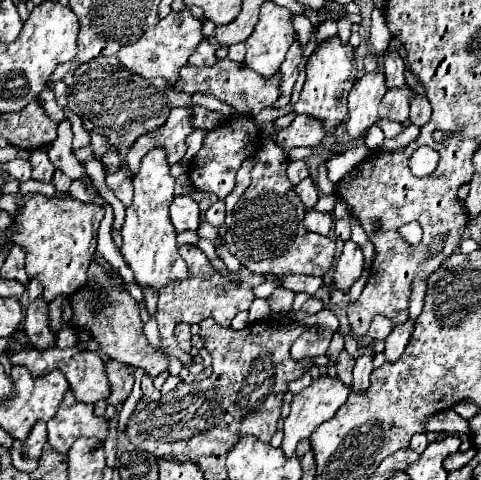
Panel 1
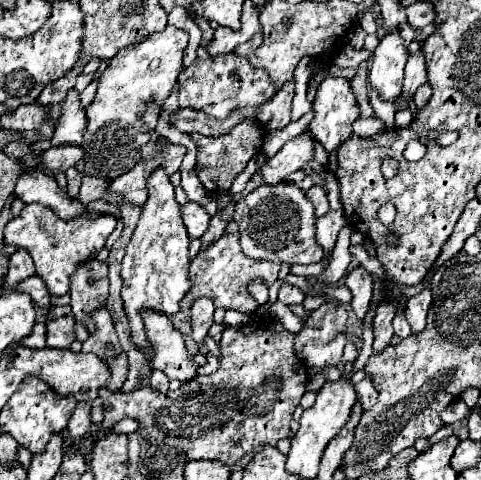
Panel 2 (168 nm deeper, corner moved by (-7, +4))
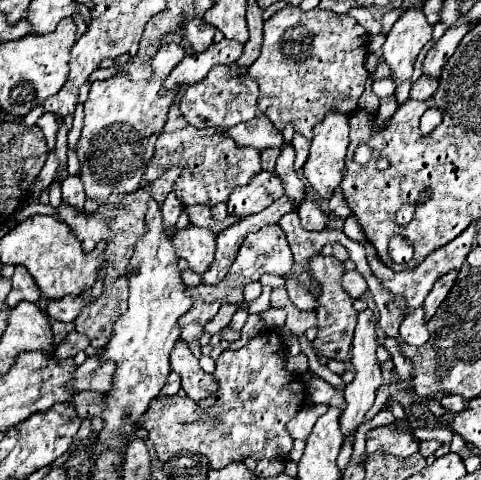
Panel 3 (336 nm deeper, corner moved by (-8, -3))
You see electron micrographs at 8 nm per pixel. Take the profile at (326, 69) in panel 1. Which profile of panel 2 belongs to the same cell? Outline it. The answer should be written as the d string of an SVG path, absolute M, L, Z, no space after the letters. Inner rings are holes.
M325 78L313 102L315 118L309 132L323 144L327 154L333 154L351 134L351 124L359 118L359 106L353 90L343 78Z

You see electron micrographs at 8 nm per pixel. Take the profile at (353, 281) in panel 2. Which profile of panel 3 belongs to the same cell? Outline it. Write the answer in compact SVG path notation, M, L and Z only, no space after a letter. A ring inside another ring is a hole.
M364 309L362 313L358 313L358 325L354 331L354 343L352 343L352 363L356 369L354 381L346 385L344 395L346 395L346 409L340 415L340 431L346 437L354 435L354 431L358 429L358 425L364 421L364 415L368 413L368 409L374 405L374 397L378 387L382 385L382 371L380 365L376 363L376 347L378 347L378 337L374 333L374 325L376 325L376 317L372 313L372 309Z

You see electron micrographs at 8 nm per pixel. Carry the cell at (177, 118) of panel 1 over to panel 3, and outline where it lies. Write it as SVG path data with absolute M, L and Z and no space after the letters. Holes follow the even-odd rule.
M170 167L168 171L164 171L162 177L158 177L156 181L148 183L146 187L128 193L128 195L112 195L112 199L108 199L108 203L102 203L98 207L96 213L84 213L84 211L74 211L74 207L68 207L64 201L56 207L56 213L60 215L60 219L76 233L76 237L80 239L84 251L92 251L92 247L98 241L106 241L108 249L104 251L104 266L102 271L104 275L104 291L102 295L84 307L84 311L80 311L80 315L76 317L76 331L84 333L90 339L90 345L96 349L102 349L112 335L112 325L114 321L122 315L122 311L126 309L126 299L128 299L128 279L126 279L126 265L134 253L134 245L138 241L140 235L144 235L146 231L146 201L148 199L156 199L160 205L164 203L166 195L172 191L174 181L180 177L180 167Z

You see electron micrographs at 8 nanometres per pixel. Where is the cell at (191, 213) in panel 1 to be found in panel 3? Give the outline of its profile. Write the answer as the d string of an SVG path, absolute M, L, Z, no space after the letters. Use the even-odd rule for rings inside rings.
M190 223L188 227L176 231L174 249L178 257L188 261L192 271L204 273L214 261L216 235L210 229L202 229Z

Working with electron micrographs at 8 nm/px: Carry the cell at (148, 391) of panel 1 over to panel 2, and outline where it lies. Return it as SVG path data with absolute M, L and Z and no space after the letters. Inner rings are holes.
M153 370L149 384L155 386L159 392L167 392L169 390L169 378L163 372L159 372L159 370Z

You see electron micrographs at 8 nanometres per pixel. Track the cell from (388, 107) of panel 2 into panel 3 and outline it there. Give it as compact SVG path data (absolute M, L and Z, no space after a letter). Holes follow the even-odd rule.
M380 79L380 81L374 81L372 83L372 91L378 99L386 99L390 95L394 95L396 91L396 85L392 85L392 79Z

